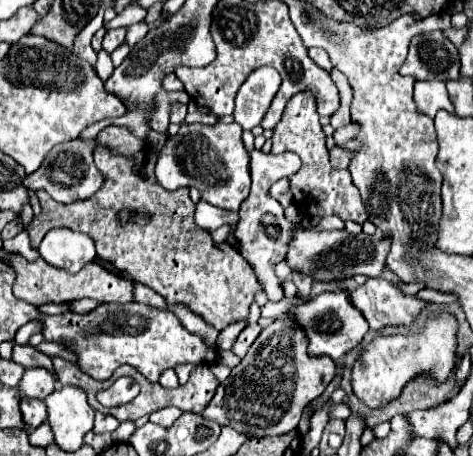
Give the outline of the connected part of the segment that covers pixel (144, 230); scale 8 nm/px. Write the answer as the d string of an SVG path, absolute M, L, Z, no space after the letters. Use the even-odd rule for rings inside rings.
M146 143L142 151L138 151L134 157L126 155L116 155L112 149L98 145L94 151L94 161L96 167L104 175L104 185L84 201L74 201L74 203L58 203L54 201L46 191L38 191L36 197L42 205L40 217L34 217L32 223L26 227L26 233L30 235L30 245L36 249L42 241L42 237L54 229L54 227L66 227L72 231L80 231L92 237L96 243L96 253L102 261L110 261L118 271L126 271L132 275L136 283L142 283L156 293L160 293L168 305L182 303L190 307L196 315L204 317L206 323L214 325L218 331L222 331L226 325L238 319L248 317L248 307L254 301L254 295L262 291L262 287L256 283L256 275L252 275L252 267L246 263L246 259L240 255L238 249L234 249L228 243L214 243L210 233L200 229L194 223L194 211L196 203L192 203L189 195L189 187L180 187L176 191L164 191L154 177L154 165L156 157ZM122 209L130 211L130 219L122 225L118 223L118 213ZM134 211L136 215L144 215L144 223L134 221Z

